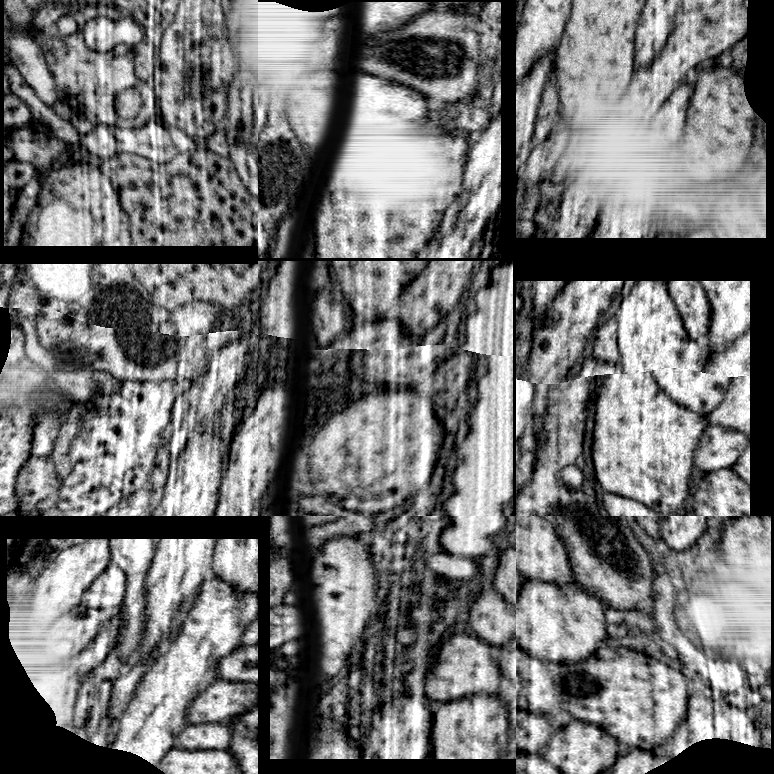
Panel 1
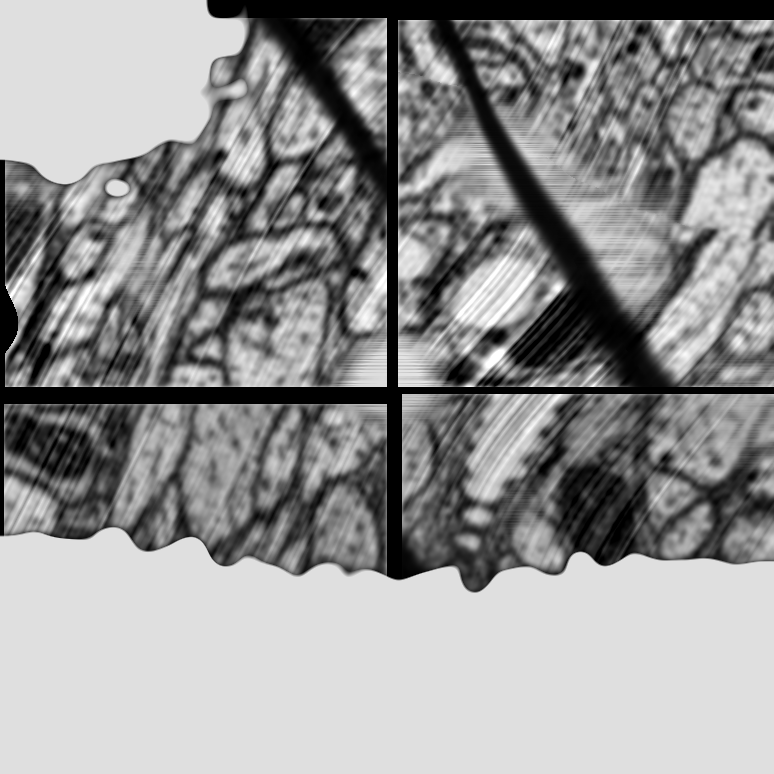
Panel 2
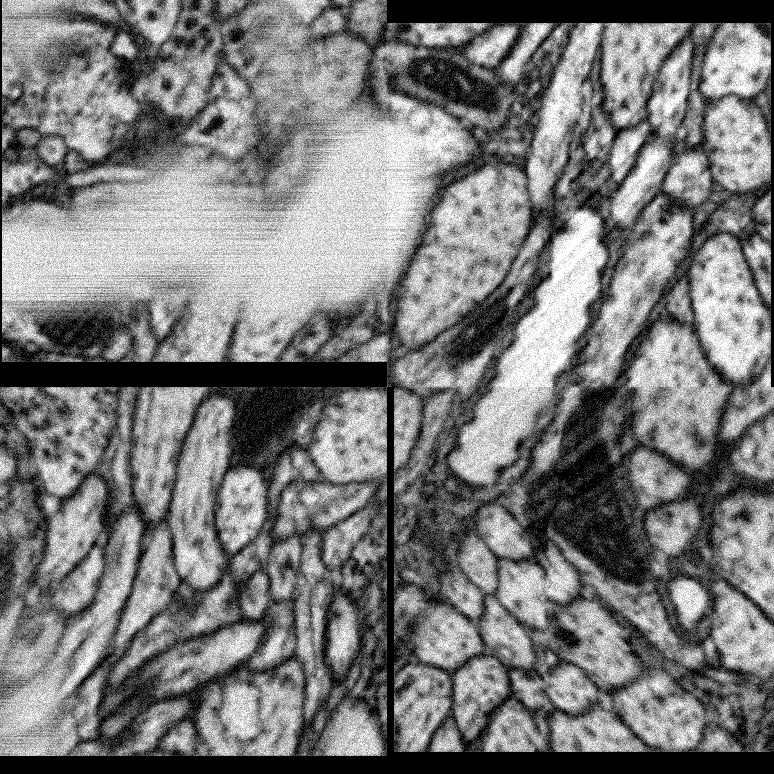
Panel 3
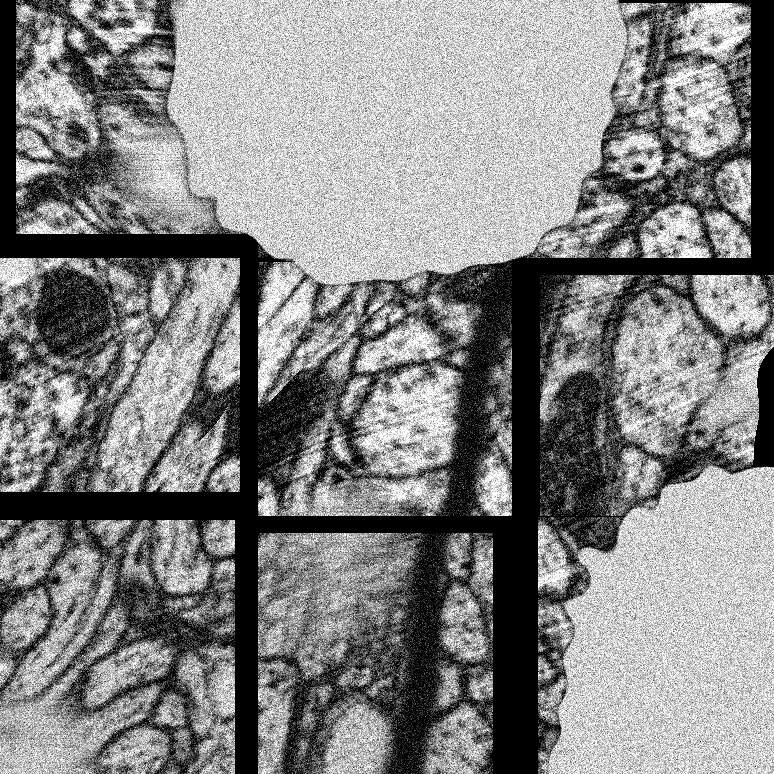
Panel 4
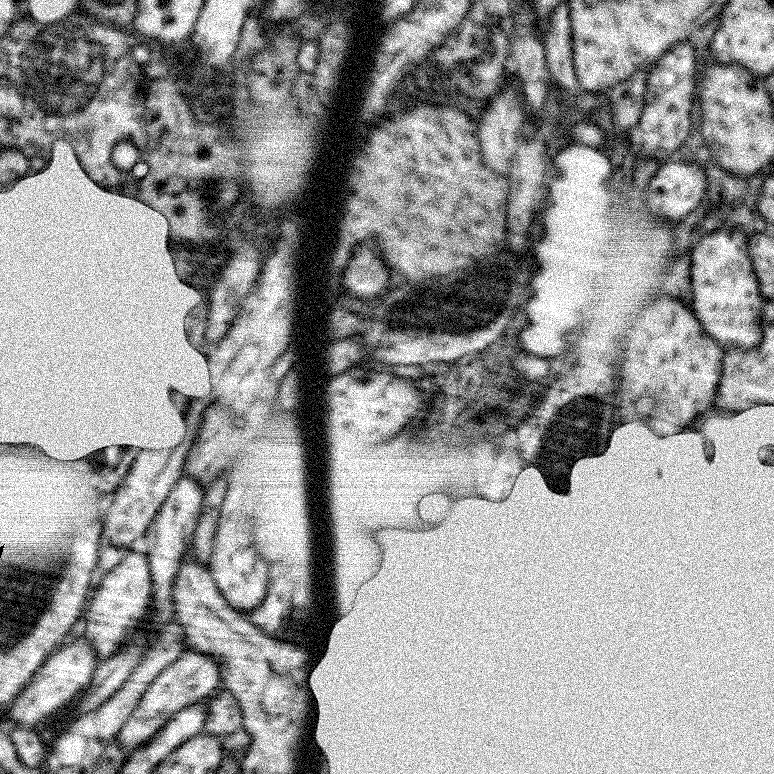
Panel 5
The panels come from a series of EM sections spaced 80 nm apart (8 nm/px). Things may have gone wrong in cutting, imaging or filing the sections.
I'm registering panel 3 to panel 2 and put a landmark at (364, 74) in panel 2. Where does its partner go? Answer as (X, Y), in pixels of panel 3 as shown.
(335, 441)

